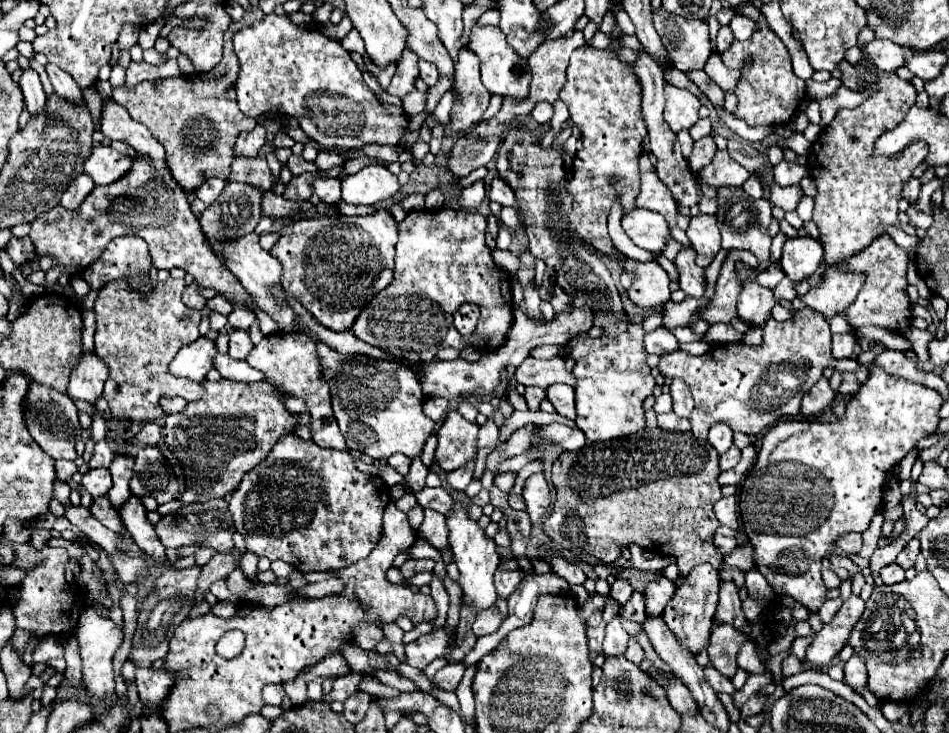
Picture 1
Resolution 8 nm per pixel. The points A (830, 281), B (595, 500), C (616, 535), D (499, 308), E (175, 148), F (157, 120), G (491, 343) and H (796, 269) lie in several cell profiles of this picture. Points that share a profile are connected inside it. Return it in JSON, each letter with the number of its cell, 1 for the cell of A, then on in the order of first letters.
{"A":1,"B":2,"C":2,"D":3,"E":4,"F":4,"G":3,"H":5}

